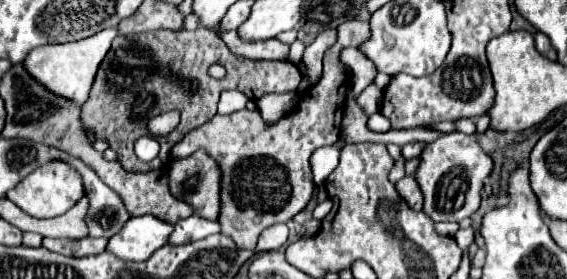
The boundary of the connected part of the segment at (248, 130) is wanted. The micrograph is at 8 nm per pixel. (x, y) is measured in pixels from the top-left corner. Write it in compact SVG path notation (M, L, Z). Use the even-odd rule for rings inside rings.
M347 20L339 26L339 38L331 50L327 50L323 58L323 76L317 84L313 84L309 90L299 94L297 106L293 112L287 116L279 118L275 124L267 124L261 116L259 110L239 110L235 114L221 116L217 114L211 118L207 124L187 132L183 140L179 140L171 154L173 158L187 158L197 150L207 150L207 154L217 160L221 168L221 210L219 210L219 224L221 224L221 234L229 236L235 240L237 248L245 250L255 250L259 234L279 222L291 220L295 214L299 214L307 202L313 196L315 184L313 184L313 172L311 172L311 154L325 144L331 144L339 138L341 132L341 116L345 108L345 92L349 88L349 76L343 72L341 62L339 62L339 50L345 46L359 46L363 40L369 38L369 24L361 20Z

